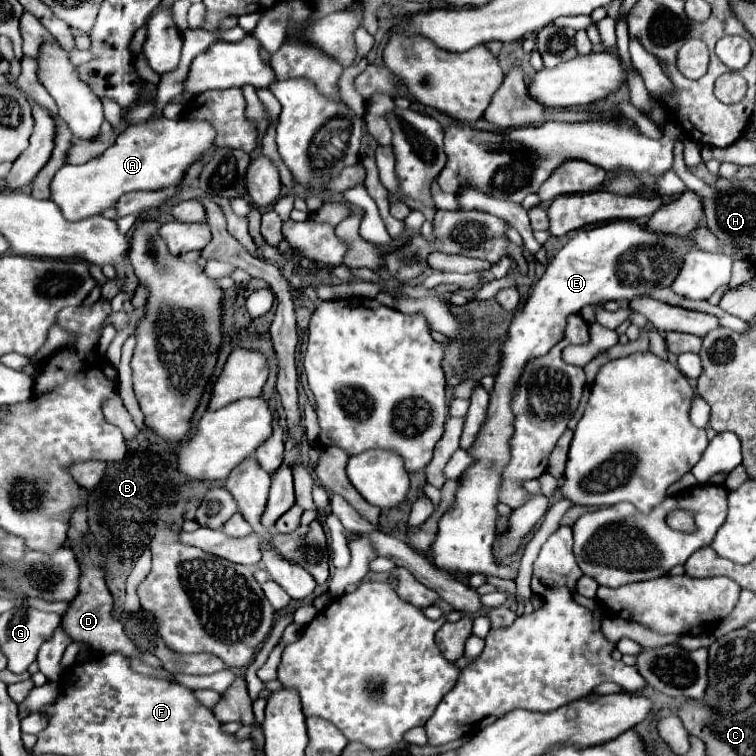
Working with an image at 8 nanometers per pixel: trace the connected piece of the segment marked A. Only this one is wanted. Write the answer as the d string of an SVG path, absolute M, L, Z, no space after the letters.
M152 119L148 123L128 125L102 157L94 157L82 165L64 165L52 179L50 201L54 201L66 219L80 221L92 215L102 215L108 207L130 191L156 191L176 187L186 169L214 141L214 129L206 121L184 119Z

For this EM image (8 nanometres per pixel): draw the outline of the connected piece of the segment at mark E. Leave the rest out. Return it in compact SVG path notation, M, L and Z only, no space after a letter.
M612 221L606 225L598 225L592 227L588 231L578 231L546 265L544 275L538 279L538 283L532 287L528 301L514 313L510 327L508 327L508 335L506 341L502 343L502 357L498 363L498 373L494 377L494 387L490 393L490 403L488 403L488 415L486 421L482 425L482 429L478 431L478 437L474 439L474 445L468 449L470 457L474 459L474 463L462 473L454 501L450 505L450 509L446 509L446 513L440 517L438 523L438 533L434 543L430 545L430 551L426 553L428 561L446 571L450 577L454 579L464 579L472 573L478 571L490 571L490 575L494 575L503 579L515 580L517 574L509 566L500 566L494 561L492 555L492 543L496 539L496 529L498 529L498 519L500 513L496 509L498 505L498 489L502 483L502 469L506 467L506 461L510 461L510 437L514 435L514 415L512 415L512 405L510 401L514 399L514 389L518 387L518 381L522 377L522 369L528 361L532 361L534 357L542 357L546 355L562 337L566 331L566 317L580 313L582 307L592 305L592 303L606 303L606 301L622 301L628 303L634 297L646 295L650 293L654 287L668 287L680 265L682 265L682 255L686 253L686 249L690 249L692 241L690 237L680 239L680 237L670 237L670 235L656 235L646 231L644 225L634 223L634 221Z

